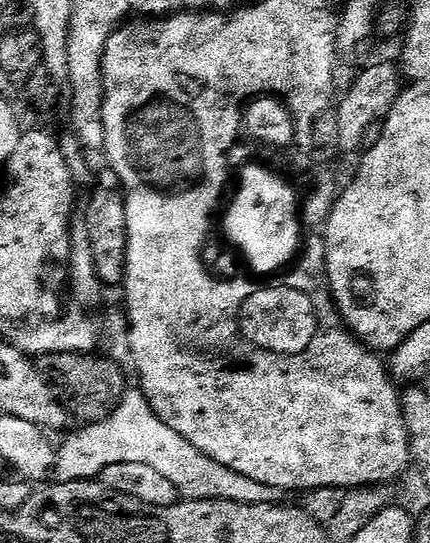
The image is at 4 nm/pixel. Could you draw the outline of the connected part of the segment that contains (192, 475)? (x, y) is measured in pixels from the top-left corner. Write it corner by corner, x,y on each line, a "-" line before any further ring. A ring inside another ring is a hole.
138,387
127,388
126,394
122,396
122,402
118,404
116,411
112,411
112,415
108,419
87,424
79,433
72,434
62,446
60,444
57,446
53,476
58,481
98,479
101,478
104,467
112,467
112,463
145,463
148,467
160,471
160,475
164,475
164,479
169,479
172,482
172,487
176,487
183,498
191,501
235,501
236,503
273,505
281,502
284,497
281,489
256,483
252,479
216,463
208,455
204,455
199,449
192,447
192,443
188,443
188,439
184,439
179,433
172,431
172,427
168,427
168,423
164,423
154,414
148,399

